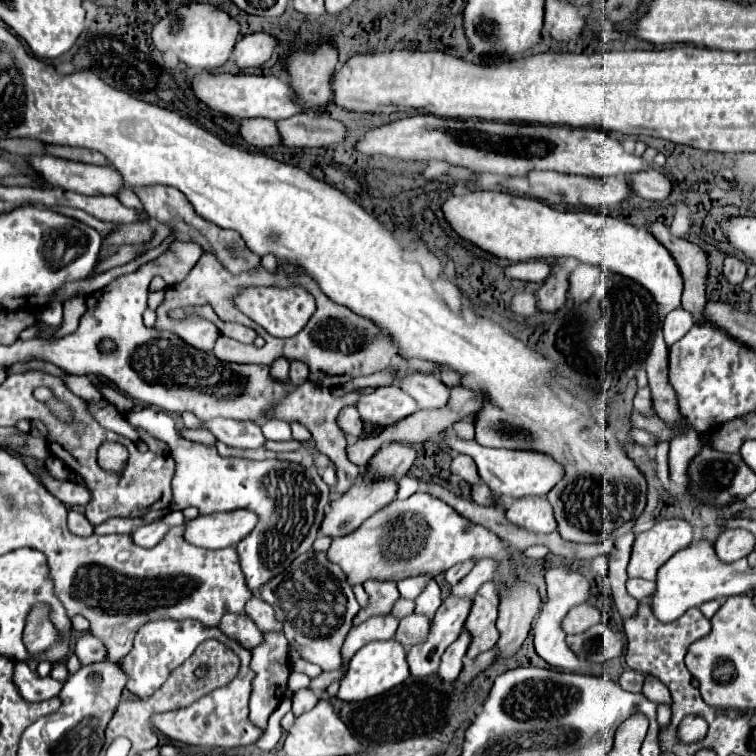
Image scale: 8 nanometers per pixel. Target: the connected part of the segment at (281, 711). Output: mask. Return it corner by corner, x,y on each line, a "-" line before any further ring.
292,697
283,700
278,706
278,710
276,709
270,715
264,735
258,740
258,742
256,742
256,746
258,746
260,750
272,750
276,747
283,732
280,721
286,713
291,711
291,707

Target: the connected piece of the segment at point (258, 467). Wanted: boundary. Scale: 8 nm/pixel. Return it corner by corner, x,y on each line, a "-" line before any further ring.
154,408
130,412
128,422
132,426
148,430
152,436
164,440
170,448
170,456
176,462
170,510
184,510
188,506
194,506
200,510
200,514
212,514
244,508
252,510
258,516
258,524
254,526
250,536
236,544
246,584
254,596
258,596
258,588
262,588
262,584
266,584
270,576
284,572
296,556
312,548
322,524
324,506
330,500
330,490
310,462
294,464
274,458
224,458
216,452
214,446
190,442
178,436
174,420
166,412

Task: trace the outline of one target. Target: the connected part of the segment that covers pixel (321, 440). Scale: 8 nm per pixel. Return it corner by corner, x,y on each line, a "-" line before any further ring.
304,382
302,386
292,388
290,394
286,394
278,404
274,404
274,408
272,408
272,412
270,412
270,416
278,418
278,420
298,422
298,424
302,424
304,428
310,430
312,440
314,440
314,444
316,444
316,450
322,452
322,454
326,454
326,456
332,460
332,464
336,466
336,478
338,478
338,482
336,482
336,492
338,492
338,494
346,492
346,490
350,488
350,484
356,480
356,476
360,474
358,466
348,460
348,456
346,456
346,446
348,446
346,436
344,436
344,434
340,432
340,428
336,426
336,414
338,414
344,406
354,404
356,400
358,400
356,394
344,394
344,396
336,398
336,396
330,394
330,390
328,390
326,386
320,386
320,384
314,384
314,382

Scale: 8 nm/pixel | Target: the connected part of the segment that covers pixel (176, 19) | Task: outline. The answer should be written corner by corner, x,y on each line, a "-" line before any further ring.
202,2
180,6
174,14
158,20
152,28
152,42
160,52
172,50
182,64
196,70
220,68
230,58
232,48
238,42
238,36
240,36
240,26
232,16
228,16
224,10
212,4
202,4

